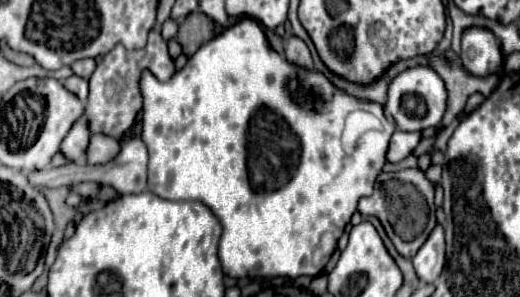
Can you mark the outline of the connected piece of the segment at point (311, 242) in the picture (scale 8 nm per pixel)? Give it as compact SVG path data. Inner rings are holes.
M245 17L245 21L239 21L237 25L229 27L227 31L223 31L221 35L217 35L213 41L205 43L193 57L189 57L187 65L177 71L169 81L157 81L151 73L143 73L141 77L141 93L143 93L143 131L141 131L141 139L145 141L147 149L149 149L149 191L163 197L163 199L171 199L171 201L201 201L205 203L213 215L221 221L223 233L221 233L221 241L219 241L219 261L223 265L225 275L235 277L235 279L243 279L243 277L289 277L289 279L297 279L301 275L307 277L315 277L323 271L323 267L327 265L327 261L331 259L333 251L337 249L337 239L339 235L343 235L345 225L351 221L351 215L355 213L359 199L373 195L373 185L377 175L381 173L383 165L385 165L385 151L389 141L387 139L379 139L377 145L361 145L359 149L355 149L353 153L347 153L341 145L341 133L343 133L343 125L345 125L345 117L355 111L355 109L365 109L369 113L373 113L381 123L383 123L383 131L387 135L391 135L395 131L395 127L391 123L387 123L383 107L377 103L363 103L357 101L355 97L349 97L345 93L341 93L339 89L335 89L321 73L315 71L305 71L289 61L285 61L285 57L281 57L277 51L273 51L267 43L267 37L263 33L263 29L259 27L257 21L249 21L249 17ZM297 79L301 87L317 87L315 97L311 101L295 101L289 93L289 81Z

